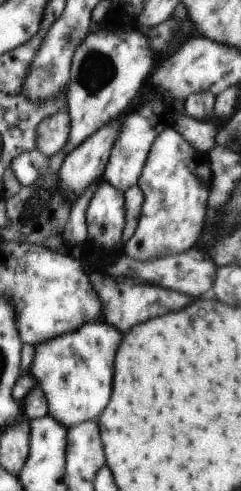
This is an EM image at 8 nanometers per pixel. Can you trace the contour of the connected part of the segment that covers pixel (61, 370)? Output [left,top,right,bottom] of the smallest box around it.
[29,320,121,430]

